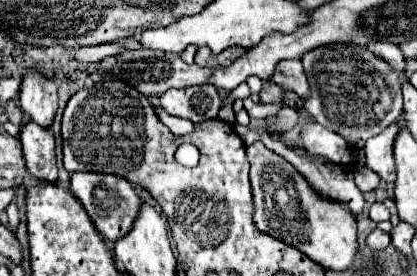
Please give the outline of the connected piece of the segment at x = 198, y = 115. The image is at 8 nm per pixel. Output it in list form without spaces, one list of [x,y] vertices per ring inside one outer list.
[[[212,85],[170,89],[160,95],[160,107],[176,117],[190,119],[194,123],[216,119],[220,111],[220,99]]]

